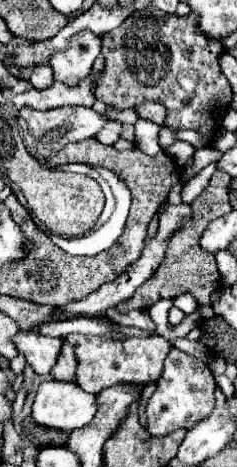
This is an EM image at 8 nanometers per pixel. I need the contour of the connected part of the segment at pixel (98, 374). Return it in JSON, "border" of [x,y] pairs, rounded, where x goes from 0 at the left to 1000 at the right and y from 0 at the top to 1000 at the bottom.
{"border":[[[338,713],[287,717],[278,728],[316,747],[325,764],[325,816],[367,842],[418,842],[494,820],[637,820],[662,816],[688,794],[688,773],[722,752],[696,722],[646,713],[637,722],[544,722],[527,730],[359,722]]]}

